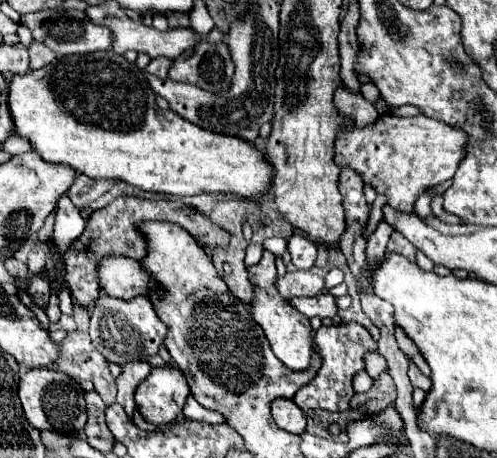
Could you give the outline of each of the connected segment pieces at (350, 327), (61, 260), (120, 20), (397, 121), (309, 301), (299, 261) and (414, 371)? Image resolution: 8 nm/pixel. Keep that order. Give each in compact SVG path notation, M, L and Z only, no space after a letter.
M340 323L340 325L330 325L330 327L320 327L316 331L314 343L320 351L322 357L322 365L316 373L316 377L312 379L312 383L308 383L306 387L302 387L296 395L294 395L294 403L302 409L326 409L326 411L346 411L350 399L354 397L354 375L364 371L366 363L364 363L364 355L368 351L378 351L378 343L372 339L372 335L368 333L366 327L362 327L360 323Z
M134 195L118 197L110 205L90 213L84 233L78 239L74 239L74 243L66 251L58 251L58 247L54 247L54 239L48 239L48 247L50 247L50 255L52 255L52 269L64 273L62 277L66 277L66 287L70 289L70 295L76 303L82 303L82 307L88 309L90 305L94 305L94 299L102 293L102 287L98 283L97 266L100 257L126 255L136 261L144 259L144 255L148 251L148 243L146 243L146 237L138 231L138 223L144 223L144 221L178 223L202 247L226 247L230 243L228 231L214 225L206 215L194 211L192 207L188 207L180 201L150 201L150 199L142 199L142 197L134 197Z
M100 3L98 7L88 7L86 15L94 23L106 25L106 27L112 29L112 33L114 33L114 47L112 49L116 53L124 53L128 49L134 49L134 51L146 53L150 57L162 55L162 57L168 57L168 59L178 59L178 55L182 55L182 51L196 47L196 43L200 43L200 41L210 41L210 43L224 43L226 41L224 33L218 27L214 27L214 31L210 31L210 35L206 35L206 39L198 39L198 35L194 35L194 31L190 31L190 27L188 29L166 29L166 31L158 31L154 27L146 27L144 23L138 23L138 21L126 17L120 11L118 3Z
M380 115L370 127L358 129L354 127L348 133L338 135L336 139L336 161L340 167L352 167L370 183L378 193L388 197L388 205L398 211L412 211L414 201L424 193L426 187L434 187L446 179L454 177L458 163L466 157L466 131L458 131L449 125L425 115L418 117L396 117L396 115Z
M322 293L316 297L294 297L290 299L290 305L296 307L302 315L306 315L308 319L312 317L320 317L320 319L332 319L336 315L336 305L334 305L334 297Z
M294 233L290 239L288 239L288 245L290 245L290 257L292 257L292 263L298 267L298 269L310 269L314 265L314 259L316 259L316 245L308 239L304 239L302 235Z
M410 363L410 369L408 369L408 377L410 377L410 383L412 383L412 387L420 387L422 391L430 391L430 379L426 377L426 375L422 375L420 371L418 371L418 367L414 365L414 363Z

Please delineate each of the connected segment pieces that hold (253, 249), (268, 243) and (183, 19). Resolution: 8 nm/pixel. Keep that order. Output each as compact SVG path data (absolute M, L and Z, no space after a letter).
M250 243L248 249L246 249L244 265L250 267L250 265L254 265L256 261L260 261L260 257L262 257L262 245L258 245L258 243Z
M272 237L264 241L264 249L268 249L270 253L274 253L276 257L280 257L286 251L286 241L282 237Z
M180 11L166 13L166 19L170 27L188 27L188 13L180 13Z

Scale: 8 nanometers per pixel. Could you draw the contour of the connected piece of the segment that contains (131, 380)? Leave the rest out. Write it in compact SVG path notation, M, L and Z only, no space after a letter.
M132 361L128 365L122 367L122 375L116 379L118 383L118 397L116 401L124 407L124 411L128 414L130 420L133 419L134 399L132 399L132 387L138 385L146 375L150 375L152 367L150 363L142 363L142 361Z

